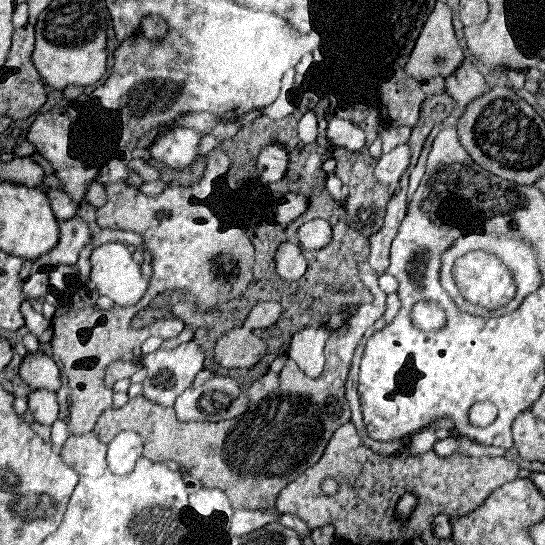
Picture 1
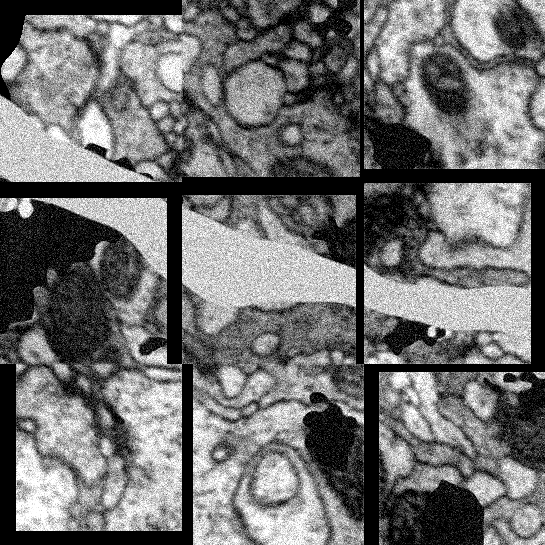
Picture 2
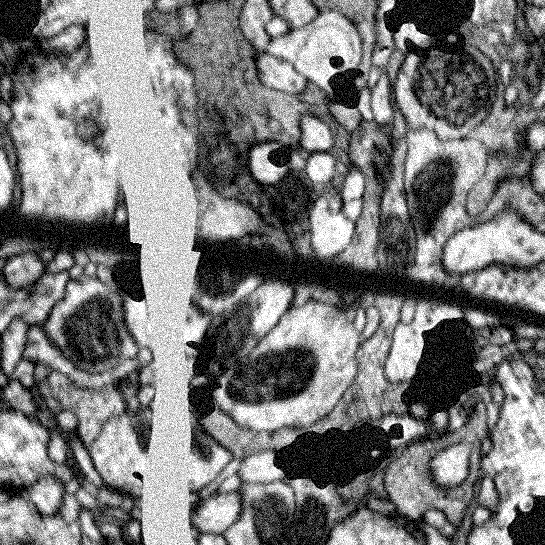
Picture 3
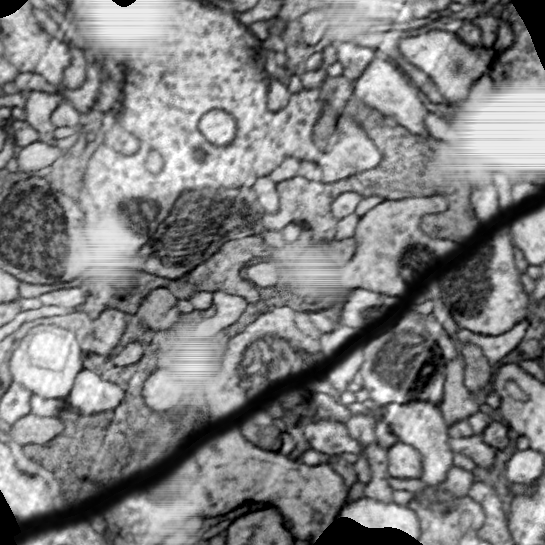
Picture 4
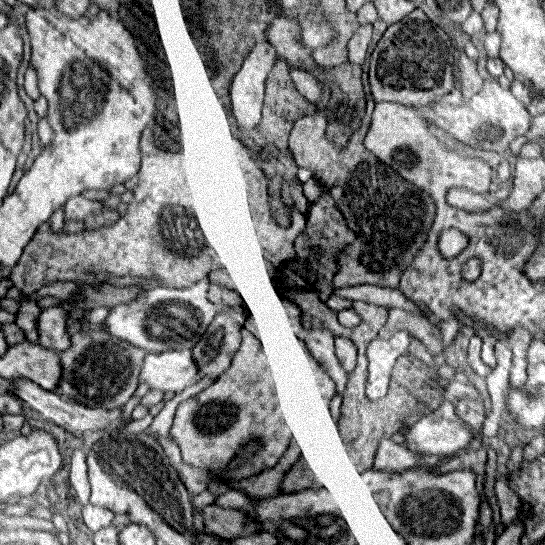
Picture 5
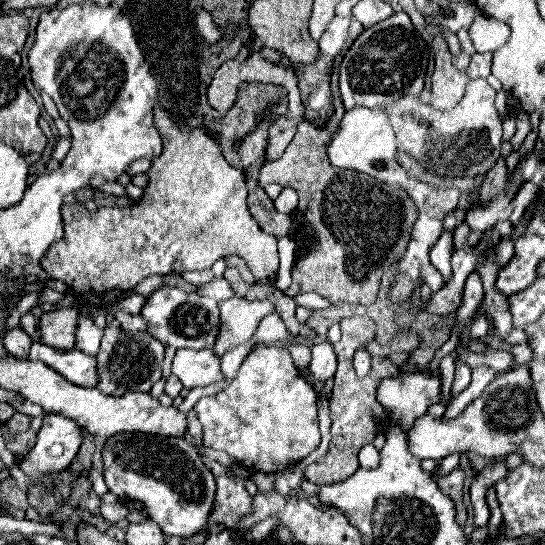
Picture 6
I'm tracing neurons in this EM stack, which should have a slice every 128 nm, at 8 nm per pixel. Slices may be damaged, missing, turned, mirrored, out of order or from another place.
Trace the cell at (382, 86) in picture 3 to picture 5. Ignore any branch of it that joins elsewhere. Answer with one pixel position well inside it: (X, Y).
(358, 43)

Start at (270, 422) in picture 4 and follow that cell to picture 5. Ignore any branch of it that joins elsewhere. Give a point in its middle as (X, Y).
(75, 208)

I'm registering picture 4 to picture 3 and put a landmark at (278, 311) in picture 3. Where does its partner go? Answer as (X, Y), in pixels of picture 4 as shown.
(371, 295)

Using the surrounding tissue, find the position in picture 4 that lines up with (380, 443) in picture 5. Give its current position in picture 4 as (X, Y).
(409, 134)

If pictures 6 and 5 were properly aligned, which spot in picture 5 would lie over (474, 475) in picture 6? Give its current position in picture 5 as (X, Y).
(501, 465)

